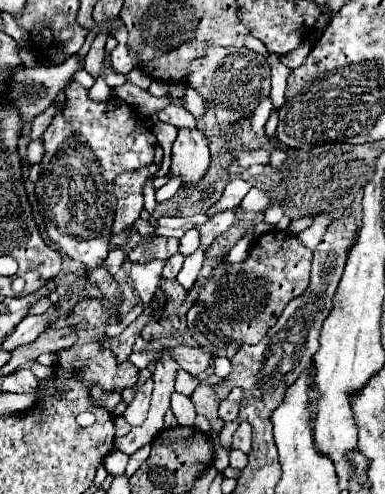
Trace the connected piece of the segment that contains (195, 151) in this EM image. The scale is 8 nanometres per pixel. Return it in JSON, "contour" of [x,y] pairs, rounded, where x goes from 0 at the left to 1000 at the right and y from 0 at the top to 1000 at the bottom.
{"contour":[[[504,259],[499,267],[462,267],[447,296],[447,336],[436,360],[468,360],[478,381],[509,377],[545,336],[545,308],[535,275]]]}

